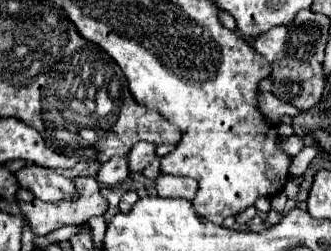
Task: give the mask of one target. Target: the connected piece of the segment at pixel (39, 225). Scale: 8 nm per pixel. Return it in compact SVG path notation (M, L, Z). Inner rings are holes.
M75 177L73 183L75 183L75 189L77 189L75 197L61 199L59 203L45 203L45 201L39 201L39 199L33 199L29 203L19 203L25 219L29 221L31 231L35 235L47 235L53 229L59 229L63 225L83 225L91 217L101 217L101 215L107 213L109 201L99 193L99 185L93 177Z

